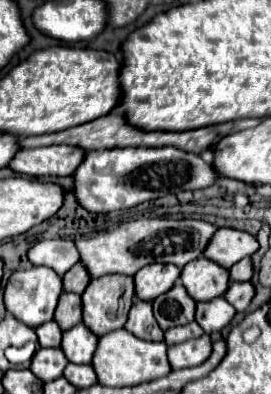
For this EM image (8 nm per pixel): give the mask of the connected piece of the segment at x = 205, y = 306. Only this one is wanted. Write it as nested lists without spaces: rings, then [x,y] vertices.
[[[217,297],[205,303],[197,303],[195,321],[201,325],[205,333],[215,333],[221,331],[225,325],[229,325],[233,315],[235,315],[233,305],[229,305],[223,297]]]

